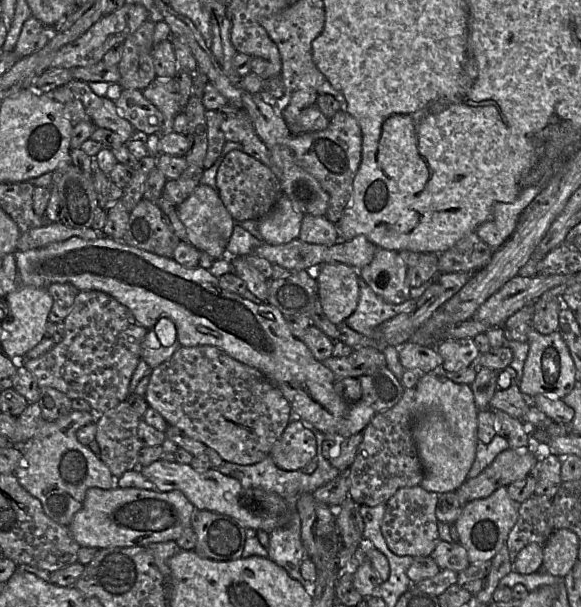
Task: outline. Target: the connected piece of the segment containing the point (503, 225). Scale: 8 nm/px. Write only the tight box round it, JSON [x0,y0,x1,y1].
[476,184,545,250]

